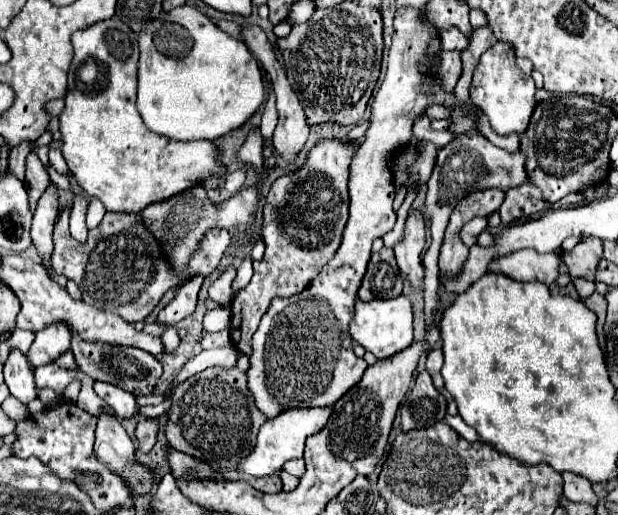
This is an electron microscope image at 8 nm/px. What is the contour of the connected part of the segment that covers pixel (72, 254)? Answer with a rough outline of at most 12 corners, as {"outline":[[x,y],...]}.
{"outline":[[107,212],[85,244],[53,232],[51,266],[83,300],[143,320],[181,278],[141,214]]}

